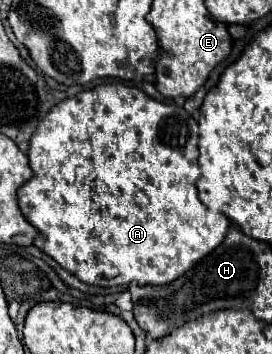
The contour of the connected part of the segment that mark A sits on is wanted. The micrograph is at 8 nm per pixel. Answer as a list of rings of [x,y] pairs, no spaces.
[[[120,82],[112,84],[100,84],[92,90],[80,92],[60,104],[56,104],[46,118],[38,124],[32,140],[30,140],[30,168],[32,168],[32,178],[18,190],[18,204],[26,220],[40,230],[40,236],[34,240],[34,244],[54,258],[64,270],[72,272],[86,284],[96,284],[96,286],[126,286],[130,282],[142,284],[142,286],[156,286],[156,284],[170,284],[174,278],[180,278],[194,262],[200,262],[226,238],[226,230],[230,230],[230,220],[224,214],[214,214],[210,212],[198,198],[196,192],[196,168],[198,168],[198,122],[182,108],[176,104],[164,104],[154,98],[150,98],[146,92],[140,88],[130,88]]]

